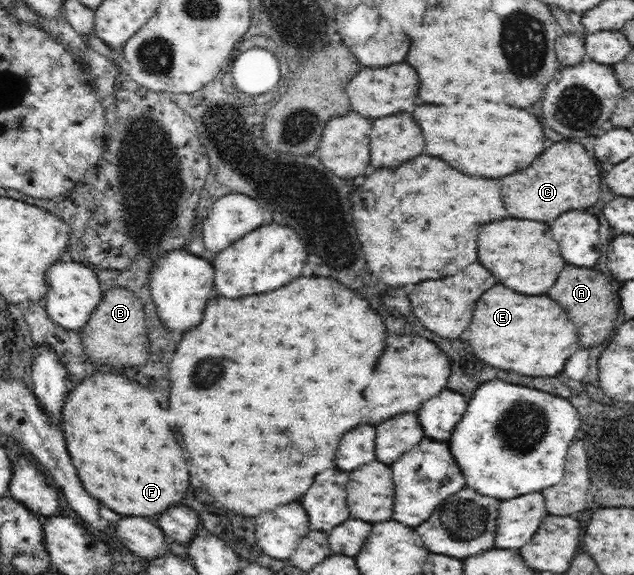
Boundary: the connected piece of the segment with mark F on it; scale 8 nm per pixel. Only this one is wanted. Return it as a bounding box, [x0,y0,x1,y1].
[61,371,189,517]

